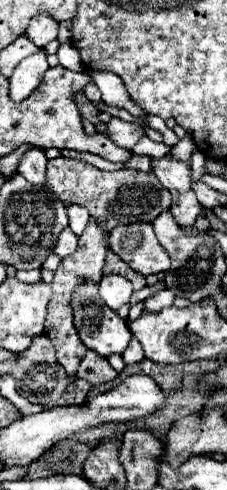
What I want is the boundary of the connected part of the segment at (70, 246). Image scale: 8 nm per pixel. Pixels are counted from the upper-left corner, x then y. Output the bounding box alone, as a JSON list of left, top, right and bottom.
[53,228,79,258]

